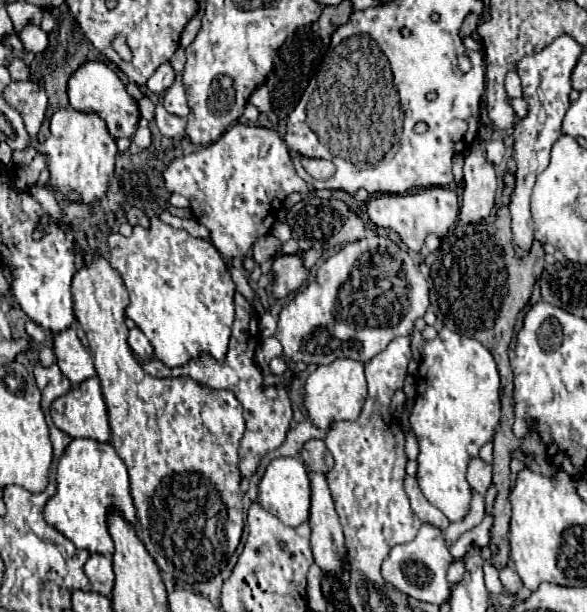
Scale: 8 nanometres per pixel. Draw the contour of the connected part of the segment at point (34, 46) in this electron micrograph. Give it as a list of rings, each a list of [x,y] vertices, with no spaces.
[[[27,23],[21,33],[19,33],[19,39],[23,43],[23,47],[31,53],[41,53],[45,51],[45,47],[49,45],[49,39],[47,39],[47,33],[35,25],[35,23]]]

